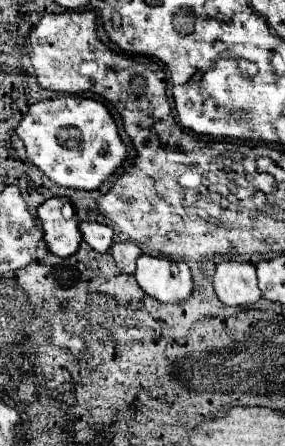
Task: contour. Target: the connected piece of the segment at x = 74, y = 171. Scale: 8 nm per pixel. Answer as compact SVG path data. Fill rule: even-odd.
M64 95L38 101L30 105L16 133L26 145L28 159L62 187L98 189L126 157L126 147L120 141L112 115L96 99Z

